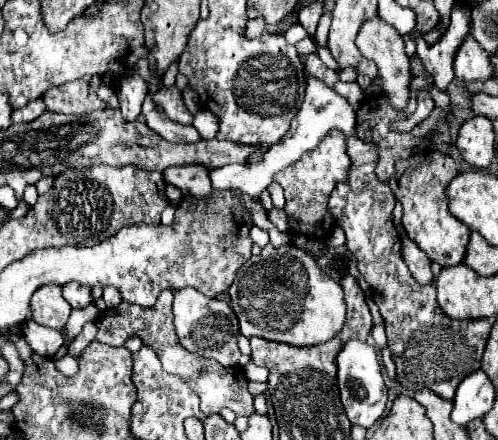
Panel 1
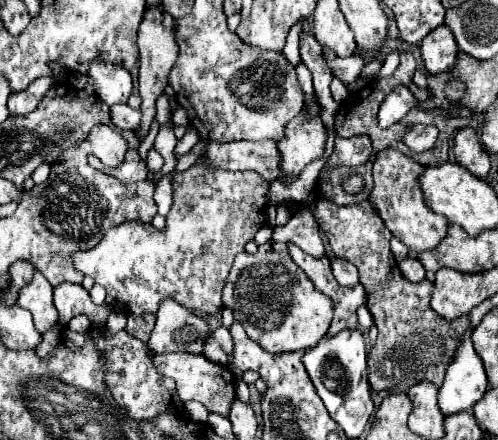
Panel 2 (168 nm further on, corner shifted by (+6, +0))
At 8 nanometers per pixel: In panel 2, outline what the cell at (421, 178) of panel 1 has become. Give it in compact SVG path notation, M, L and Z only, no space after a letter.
M386 149L376 155L372 171L374 171L374 189L368 199L372 199L370 201L372 207L382 217L384 225L392 231L392 235L400 239L414 253L436 247L436 243L440 243L440 239L444 237L448 221L444 219L444 215L432 213L422 199L418 175L420 171L424 171L424 167L394 149Z

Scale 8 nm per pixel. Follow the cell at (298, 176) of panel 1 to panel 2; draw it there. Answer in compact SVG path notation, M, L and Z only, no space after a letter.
M306 113L296 115L284 127L284 137L278 141L284 171L284 177L280 177L280 181L290 185L310 161L322 157L324 141L326 131L320 117Z

